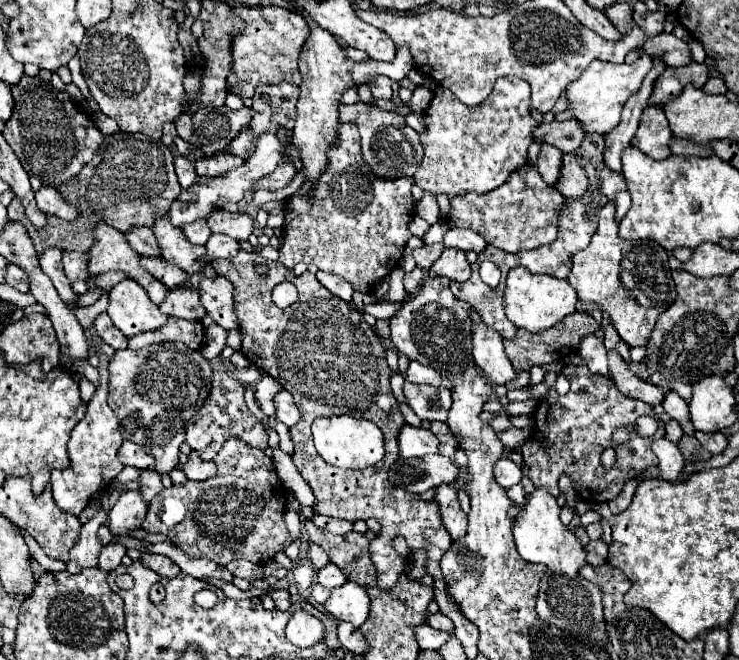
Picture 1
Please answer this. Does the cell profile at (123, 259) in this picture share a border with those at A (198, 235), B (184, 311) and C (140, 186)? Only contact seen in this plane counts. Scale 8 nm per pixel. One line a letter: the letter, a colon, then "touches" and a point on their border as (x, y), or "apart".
A: apart
B: touches (164, 298)
C: touches (94, 228)

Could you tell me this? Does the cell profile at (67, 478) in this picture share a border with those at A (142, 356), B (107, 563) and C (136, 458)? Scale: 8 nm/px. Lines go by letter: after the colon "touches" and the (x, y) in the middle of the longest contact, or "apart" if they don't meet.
A: touches (108, 401)
B: apart
C: touches (117, 455)

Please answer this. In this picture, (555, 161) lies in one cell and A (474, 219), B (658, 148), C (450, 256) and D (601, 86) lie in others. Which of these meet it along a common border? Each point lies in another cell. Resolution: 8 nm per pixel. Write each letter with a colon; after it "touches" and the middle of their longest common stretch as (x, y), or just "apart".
A: touches (541, 176)
B: apart
C: apart
D: apart

